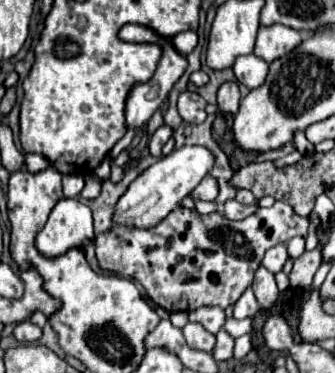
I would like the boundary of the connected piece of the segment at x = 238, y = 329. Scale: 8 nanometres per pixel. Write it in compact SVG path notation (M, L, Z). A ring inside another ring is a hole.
M226 319L224 323L224 329L232 335L232 337L240 337L240 335L246 335L252 331L252 321L250 319Z

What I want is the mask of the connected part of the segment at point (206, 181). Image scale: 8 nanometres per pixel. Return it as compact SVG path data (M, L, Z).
M206 175L198 185L196 189L190 193L190 197L194 199L200 199L200 201L214 201L218 195L218 183L212 175Z

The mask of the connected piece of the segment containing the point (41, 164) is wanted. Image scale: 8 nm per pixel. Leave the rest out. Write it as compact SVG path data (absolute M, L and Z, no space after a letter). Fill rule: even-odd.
M28 153L26 155L26 167L30 173L40 173L48 167L48 161L44 159L44 155L38 155L38 153Z

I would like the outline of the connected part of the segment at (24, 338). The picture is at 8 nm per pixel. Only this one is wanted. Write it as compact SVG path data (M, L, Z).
M30 321L18 323L16 329L14 329L14 333L12 333L12 337L18 339L20 343L32 343L32 341L38 341L40 335L42 335L42 329L36 327L36 325L32 325Z

